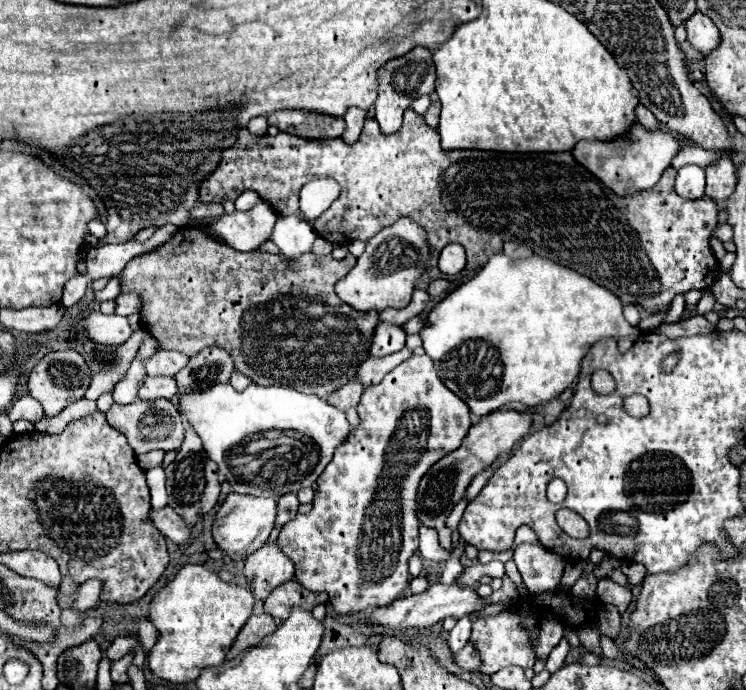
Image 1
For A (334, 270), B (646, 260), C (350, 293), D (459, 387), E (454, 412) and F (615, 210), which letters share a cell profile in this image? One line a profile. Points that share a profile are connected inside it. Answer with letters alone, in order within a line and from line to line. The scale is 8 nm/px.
A
B F
C
D
E

